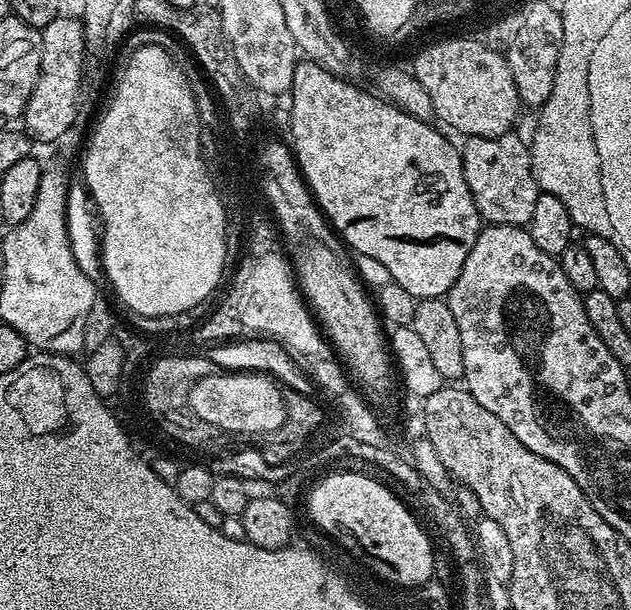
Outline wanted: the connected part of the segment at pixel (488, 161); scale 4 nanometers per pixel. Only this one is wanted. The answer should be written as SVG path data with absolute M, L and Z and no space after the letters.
M516 134L506 136L472 136L462 145L463 169L465 182L469 186L469 194L473 194L473 202L477 206L480 217L487 224L517 224L525 226L533 218L533 210L539 197L539 183L531 169L531 149Z

